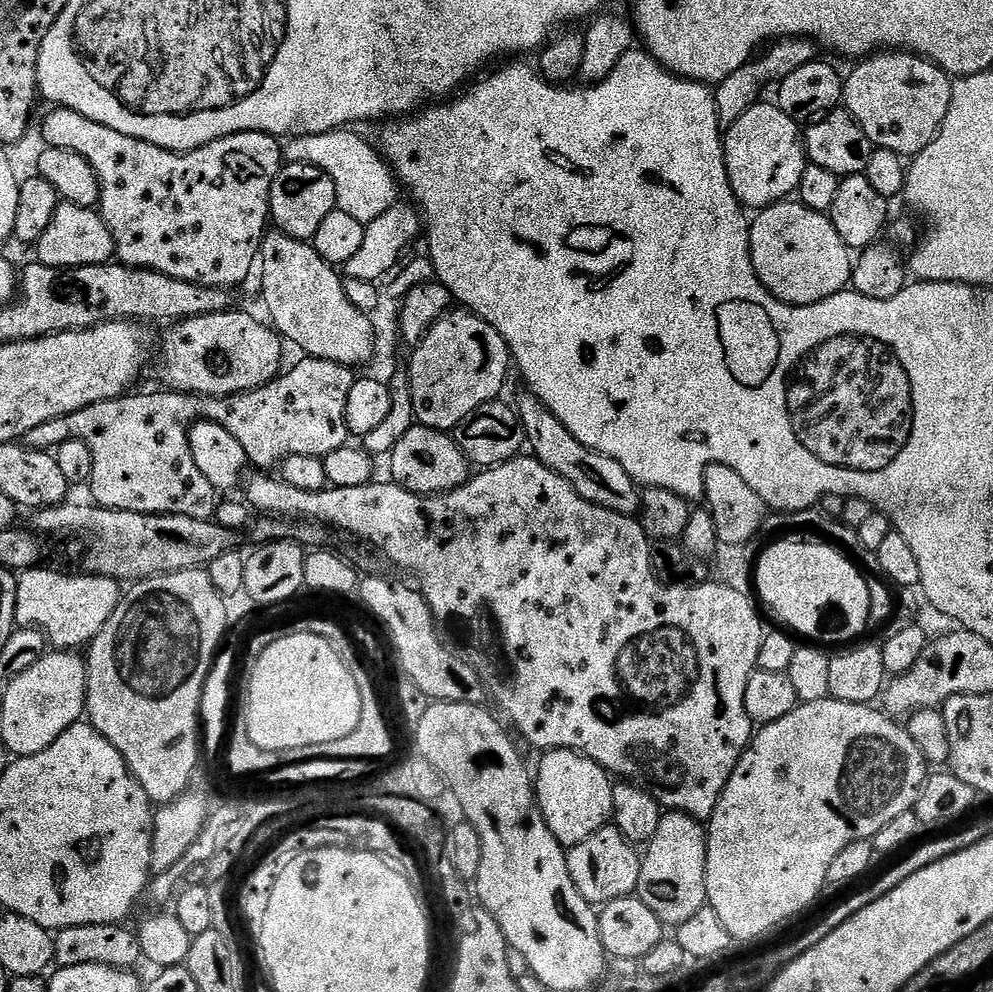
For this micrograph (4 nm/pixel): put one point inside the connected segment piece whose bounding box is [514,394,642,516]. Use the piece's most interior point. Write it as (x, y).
(599, 479)

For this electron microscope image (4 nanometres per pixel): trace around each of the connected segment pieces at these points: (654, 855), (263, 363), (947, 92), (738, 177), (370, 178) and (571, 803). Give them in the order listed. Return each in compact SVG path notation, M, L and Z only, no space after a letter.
M665 811L646 851L640 862L635 895L658 914L665 926L690 922L690 918L708 902L708 833L705 825L684 812Z
M229 310L218 314L195 316L171 325L172 328L160 340L160 361L156 372L165 389L173 392L190 392L194 396L233 396L239 392L249 392L261 388L276 379L282 371L284 360L283 339L263 319L255 320L248 312Z
M881 50L867 58L844 80L843 107L862 126L866 138L870 138L873 148L894 150L894 154L911 158L916 156L940 132L942 122L946 118L946 110L950 110L953 81L931 60L926 60L915 52L907 50Z
M757 102L738 122L727 125L723 133L724 161L730 186L748 210L768 208L787 201L799 189L806 153L802 128L775 103Z
M337 130L293 136L283 145L282 156L287 163L318 166L318 170L330 174L337 209L350 214L350 218L358 218L358 222L367 226L397 204L398 181L383 155L373 145L372 149L356 132L359 131Z
M553 748L541 756L544 757L540 765L534 768L536 805L540 807L542 818L546 818L546 826L550 826L550 834L554 834L554 838L558 838L558 842L569 849L578 846L578 842L586 842L586 838L590 838L590 834L600 828L609 827L612 820L613 777L588 756L581 752L571 752L568 748Z

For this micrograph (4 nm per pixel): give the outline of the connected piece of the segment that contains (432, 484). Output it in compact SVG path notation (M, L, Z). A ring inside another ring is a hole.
M413 426L409 432L394 446L390 454L392 460L391 479L400 487L416 492L420 496L439 496L462 486L470 479L470 465L462 454L455 439L449 433L439 432L433 428Z

